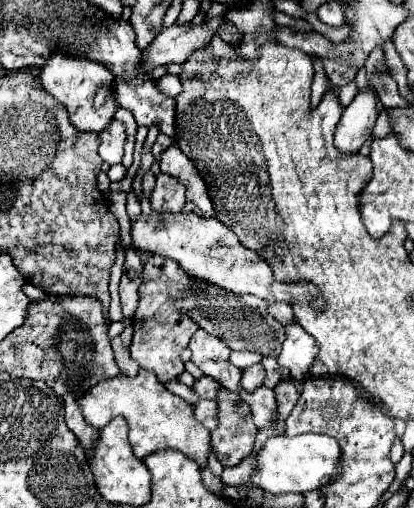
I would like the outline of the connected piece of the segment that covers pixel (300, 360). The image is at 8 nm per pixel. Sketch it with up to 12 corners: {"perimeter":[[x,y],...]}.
{"perimeter":[[286,324],[278,364],[292,378],[308,376],[318,346],[314,338]]}

